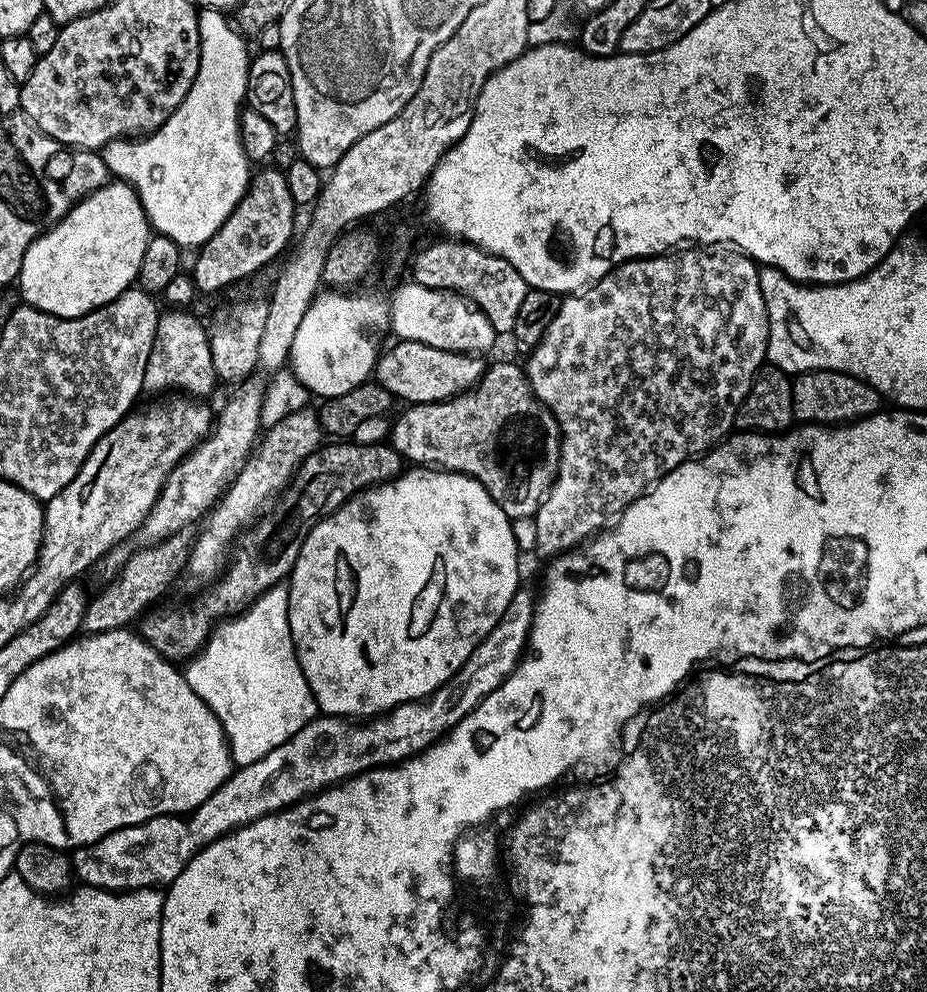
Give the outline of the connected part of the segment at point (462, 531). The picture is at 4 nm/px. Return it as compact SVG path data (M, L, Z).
M412 466L401 471L400 475L394 480L388 480L385 484L377 484L371 490L365 490L352 497L350 501L350 509L352 512L345 511L343 513L345 524L328 524L332 522L321 522L316 524L310 530L308 537L302 542L302 550L298 554L298 558L292 567L292 575L287 581L288 585L288 617L290 618L290 634L292 641L296 647L296 657L302 666L302 674L306 674L306 682L310 686L310 690L316 699L316 707L325 716L338 716L341 718L375 718L381 714L387 714L399 704L408 704L412 700L423 700L437 692L447 680L464 665L466 658L470 658L470 654L474 654L474 646L478 646L478 642L482 642L482 638L486 638L486 634L490 634L490 630L494 630L494 626L502 618L502 614L506 614L506 606L510 606L510 598L514 598L517 588L521 587L520 580L520 552L516 549L516 532L513 521L502 510L502 506L498 506L498 502L494 502L494 498L490 498L490 494L482 485L472 476L467 476L461 472L445 472L435 466Z

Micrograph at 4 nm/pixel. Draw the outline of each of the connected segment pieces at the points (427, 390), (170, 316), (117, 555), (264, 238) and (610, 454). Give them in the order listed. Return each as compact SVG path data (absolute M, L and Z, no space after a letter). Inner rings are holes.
M400 340L389 351L383 351L374 369L375 381L395 399L408 404L429 404L451 400L461 392L469 392L484 376L485 361L479 355L438 350L422 342Z
M164 310L159 313L150 358L146 362L145 393L168 394L175 390L180 394L208 398L218 385L214 364L211 362L209 329L200 325L199 318L190 313L188 310Z
M258 387L248 388L237 400L232 400L224 409L219 409L214 420L214 427L190 455L181 460L180 465L169 474L160 497L154 502L144 523L130 537L130 543L117 544L112 551L104 555L102 568L111 574L119 573L134 549L146 548L156 544L175 532L183 532L194 520L205 515L216 501L228 491L228 485L236 479L244 464L254 451L254 445L262 432L260 409L262 392Z
M264 167L251 177L247 192L226 222L199 249L197 265L190 273L197 293L220 292L254 275L259 268L266 267L284 247L287 249L293 243L297 231L297 204L290 196L285 173L279 168Z
M681 251L679 254L625 259L623 264L617 264L613 272L603 276L596 284L575 294L565 295L559 301L546 334L542 334L538 346L527 353L526 371L532 393L552 411L560 424L560 465L544 503L534 517L538 555L555 558L580 547L609 527L610 522L615 521L621 512L626 511L667 472L715 448L733 431L736 410L750 390L752 377L760 371L768 355L768 311L762 298L760 268L755 260L743 254L707 256L704 253L707 251L692 251L696 252Z

